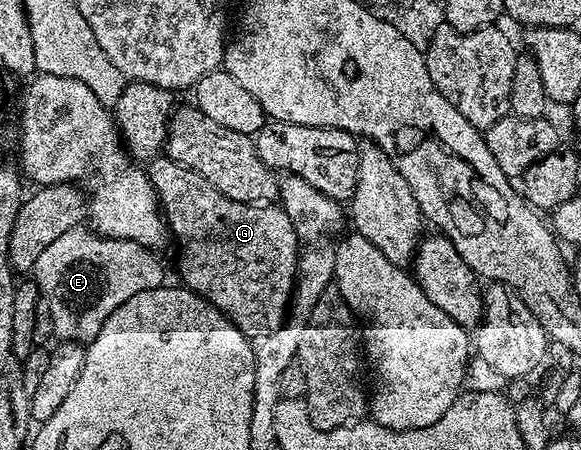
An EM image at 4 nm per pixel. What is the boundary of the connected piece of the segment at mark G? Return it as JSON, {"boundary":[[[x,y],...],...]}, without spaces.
{"boundary":[[[157,155],[151,158],[147,162],[146,172],[156,192],[156,198],[160,200],[160,207],[171,236],[174,238],[174,241],[176,237],[177,243],[180,244],[180,277],[184,280],[181,281],[183,288],[192,290],[199,297],[205,297],[214,308],[219,309],[221,313],[225,313],[230,319],[230,323],[234,323],[238,327],[238,331],[242,331],[244,336],[249,339],[259,339],[264,334],[272,333],[278,326],[284,324],[288,306],[292,304],[292,291],[296,288],[298,254],[302,249],[302,245],[299,245],[301,242],[298,240],[298,234],[294,223],[290,219],[290,215],[286,215],[286,211],[281,209],[279,204],[276,203],[261,203],[259,205],[244,203],[244,207],[224,207],[225,211],[218,213],[218,207],[210,207],[212,205],[210,203],[210,188],[208,189],[208,197],[202,197],[204,185],[202,185],[202,179],[198,179],[198,174],[192,172],[190,169],[182,171],[182,165],[170,160],[167,155]]]}

